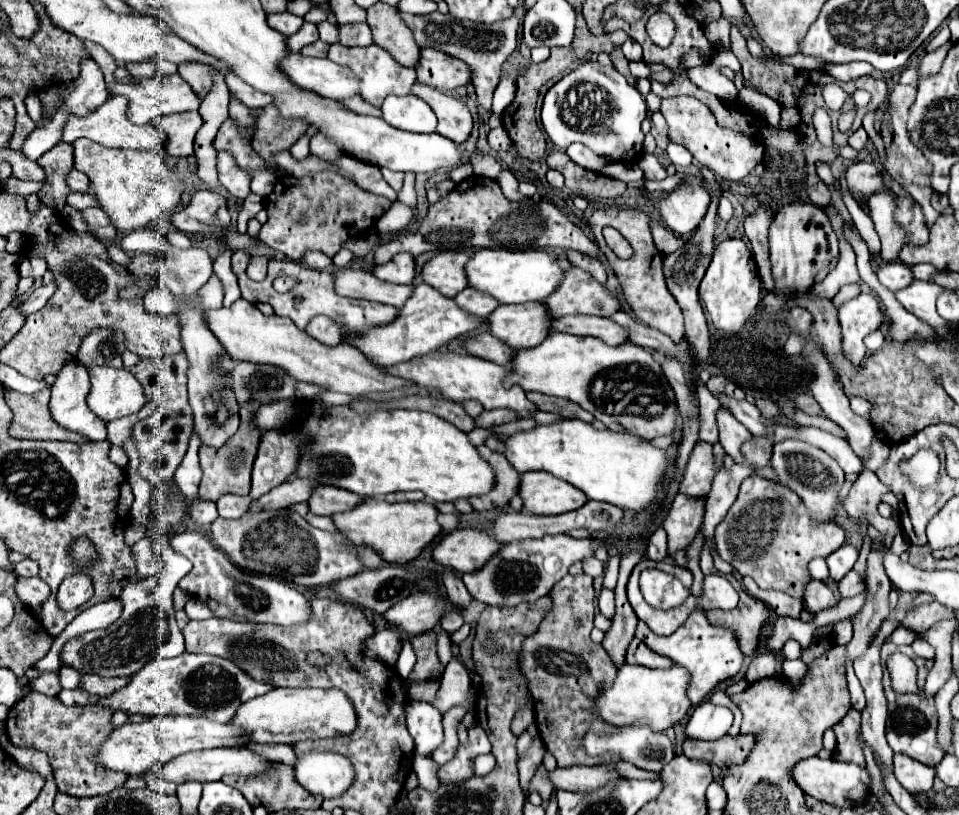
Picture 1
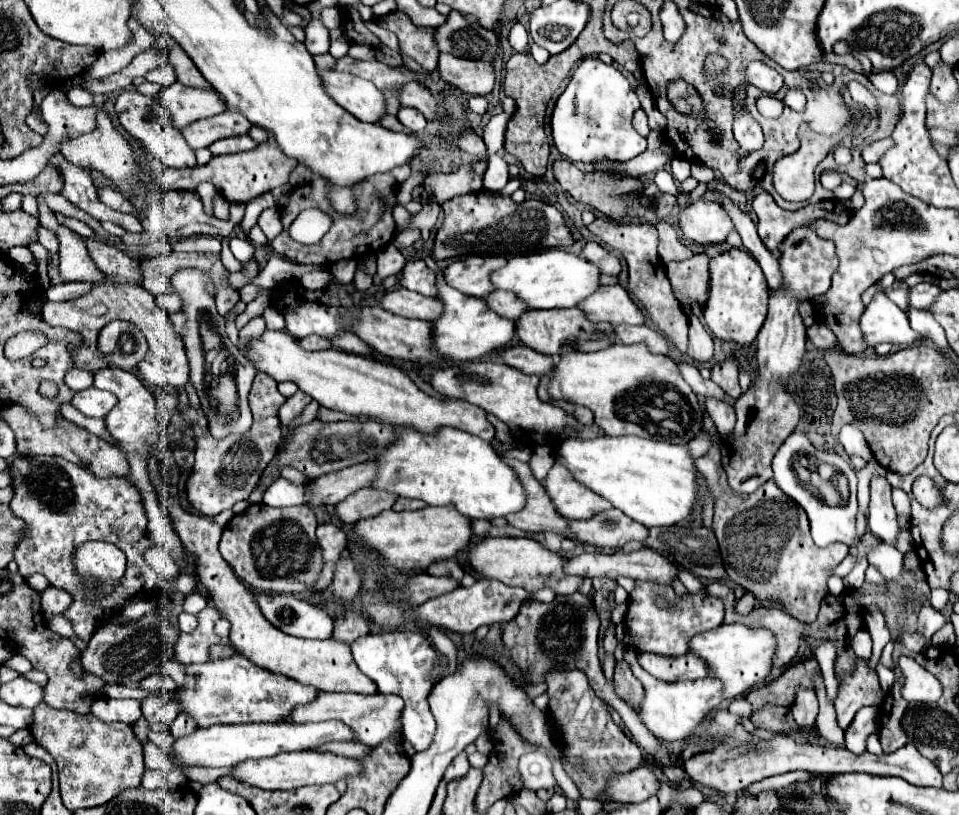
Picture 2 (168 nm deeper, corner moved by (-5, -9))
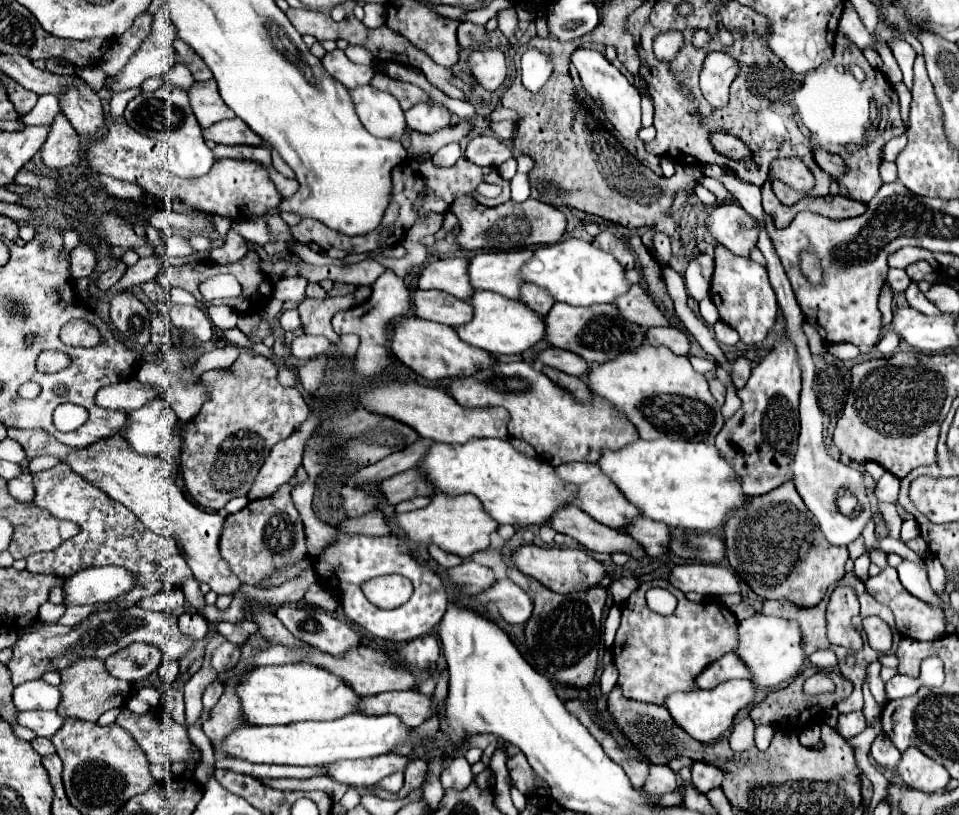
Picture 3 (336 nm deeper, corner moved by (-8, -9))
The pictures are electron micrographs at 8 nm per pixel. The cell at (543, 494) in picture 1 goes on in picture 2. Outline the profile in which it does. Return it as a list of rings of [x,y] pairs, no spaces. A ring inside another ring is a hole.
[[[553,465],[545,477],[545,491],[557,513],[569,521],[591,519],[593,515],[611,507],[609,501],[601,499],[593,491],[587,491],[587,487],[581,487],[581,483],[577,483],[569,471],[557,465]]]

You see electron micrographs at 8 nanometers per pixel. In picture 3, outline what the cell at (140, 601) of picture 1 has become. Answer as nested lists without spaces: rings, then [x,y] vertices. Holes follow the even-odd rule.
[[[132,643],[124,651],[108,657],[106,667],[114,677],[138,683],[150,673],[154,673],[162,661],[164,655],[160,655],[156,647],[148,647],[146,643]]]

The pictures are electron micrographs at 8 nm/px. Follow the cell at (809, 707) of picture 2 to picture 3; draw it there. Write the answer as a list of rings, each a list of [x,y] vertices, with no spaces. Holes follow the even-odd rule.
[[[812,725],[812,727],[804,729],[804,731],[800,733],[800,743],[802,743],[804,747],[808,747],[808,749],[818,747],[818,743],[820,743],[820,725]]]

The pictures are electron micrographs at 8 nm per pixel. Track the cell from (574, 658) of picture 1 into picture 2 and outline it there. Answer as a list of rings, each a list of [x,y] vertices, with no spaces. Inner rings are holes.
[[[551,671],[545,675],[547,683],[547,695],[549,695],[549,717],[553,721],[553,729],[559,737],[559,745],[567,755],[577,755],[587,759],[587,763],[593,769],[593,777],[581,775],[581,771],[573,769],[571,765],[565,765],[565,773],[573,779],[573,783],[579,787],[581,797],[591,799],[591,791],[597,787],[601,789],[605,781],[609,779],[609,773],[625,773],[633,771],[643,761],[643,751],[635,741],[625,737],[621,727],[613,721],[607,703],[597,697],[587,681],[587,675],[583,671]]]

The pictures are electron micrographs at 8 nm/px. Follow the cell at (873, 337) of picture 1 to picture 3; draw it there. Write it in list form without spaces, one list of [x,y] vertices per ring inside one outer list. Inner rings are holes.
[[[884,331],[882,333],[882,337],[880,337],[880,341],[878,341],[878,351],[884,355],[884,357],[890,357],[890,355],[894,355],[896,353],[896,347],[898,347],[898,343],[900,343],[900,337],[894,333],[894,331]]]

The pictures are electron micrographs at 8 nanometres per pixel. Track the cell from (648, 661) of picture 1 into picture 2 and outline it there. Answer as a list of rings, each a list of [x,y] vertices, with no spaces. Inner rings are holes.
[[[639,653],[639,665],[661,681],[693,681],[707,677],[709,669],[693,653],[679,657],[665,657],[657,653]]]

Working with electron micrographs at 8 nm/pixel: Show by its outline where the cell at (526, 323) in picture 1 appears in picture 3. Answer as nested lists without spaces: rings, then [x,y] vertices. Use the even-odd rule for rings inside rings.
[[[556,303],[552,311],[546,315],[546,327],[548,327],[548,343],[578,353],[588,363],[612,361],[618,355],[626,351],[636,351],[646,343],[646,331],[640,325],[626,321],[614,303],[592,307],[574,307],[568,303]]]

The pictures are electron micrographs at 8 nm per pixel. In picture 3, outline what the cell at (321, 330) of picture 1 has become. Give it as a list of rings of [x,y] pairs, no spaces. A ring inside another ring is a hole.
[[[300,335],[292,341],[292,355],[308,361],[322,353],[326,353],[330,347],[330,341],[326,337],[314,337],[314,335]]]

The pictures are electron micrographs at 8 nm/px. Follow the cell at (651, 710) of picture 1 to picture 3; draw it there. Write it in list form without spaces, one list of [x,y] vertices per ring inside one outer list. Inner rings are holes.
[[[732,679],[726,683],[720,683],[714,689],[696,689],[696,691],[688,691],[688,693],[674,693],[666,699],[666,709],[676,719],[676,723],[680,723],[680,727],[684,727],[684,731],[688,731],[688,735],[692,735],[696,741],[712,743],[712,741],[718,741],[720,737],[724,737],[724,733],[732,727],[738,711],[752,707],[754,699],[756,699],[754,683],[750,683],[748,679]]]

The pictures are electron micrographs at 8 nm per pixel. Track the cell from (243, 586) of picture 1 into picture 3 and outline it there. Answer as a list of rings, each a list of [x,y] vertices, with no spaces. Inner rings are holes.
[[[284,605],[276,609],[276,617],[296,639],[334,657],[344,657],[352,647],[362,645],[360,635],[352,631],[348,623],[326,611]]]

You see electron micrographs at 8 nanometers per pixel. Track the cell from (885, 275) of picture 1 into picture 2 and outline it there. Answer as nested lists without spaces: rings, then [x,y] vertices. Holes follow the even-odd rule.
[[[919,283],[915,287],[909,289],[909,307],[915,309],[927,309],[929,303],[933,303],[933,299],[941,293],[939,287],[929,285],[929,283]]]

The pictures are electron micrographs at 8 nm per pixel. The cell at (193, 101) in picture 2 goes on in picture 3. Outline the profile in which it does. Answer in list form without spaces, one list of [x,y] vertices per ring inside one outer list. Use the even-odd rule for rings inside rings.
[[[214,79],[194,83],[192,89],[188,89],[188,93],[190,93],[190,103],[192,103],[192,109],[194,109],[194,115],[196,115],[202,129],[206,129],[206,127],[210,127],[218,121],[236,117],[228,109],[228,105],[220,99],[218,85],[216,85]]]

